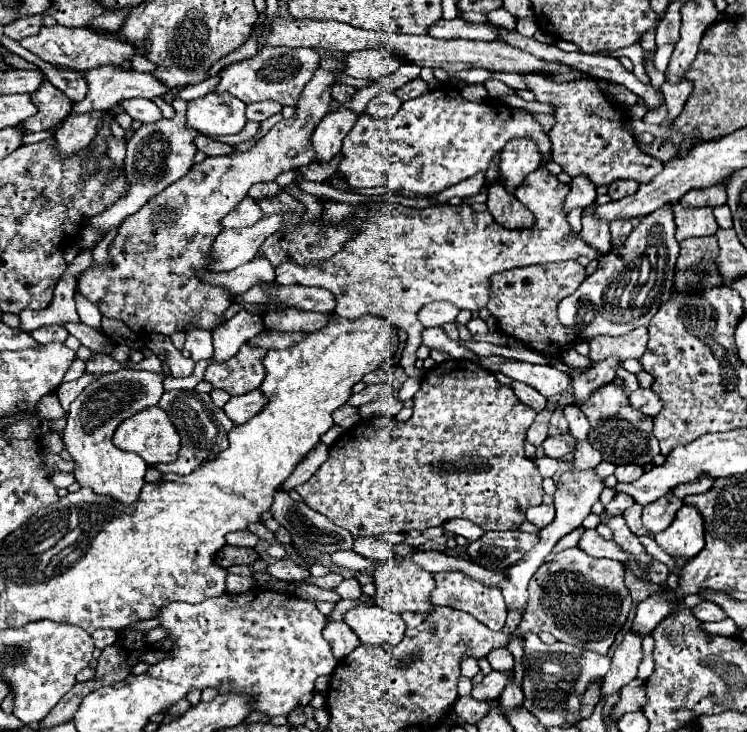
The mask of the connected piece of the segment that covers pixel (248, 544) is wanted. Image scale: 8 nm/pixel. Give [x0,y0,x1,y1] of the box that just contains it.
[226,530,258,548]

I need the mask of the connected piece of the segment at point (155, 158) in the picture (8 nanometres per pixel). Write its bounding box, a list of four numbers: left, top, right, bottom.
[88,98,198,234]

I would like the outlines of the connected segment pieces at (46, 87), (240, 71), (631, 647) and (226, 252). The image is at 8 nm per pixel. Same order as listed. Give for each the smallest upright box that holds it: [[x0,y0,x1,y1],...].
[[20,80,74,132],[214,48,320,106],[602,632,644,694],[210,216,282,272]]

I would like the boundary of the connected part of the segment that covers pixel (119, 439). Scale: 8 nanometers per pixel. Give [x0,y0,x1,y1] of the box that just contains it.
[114,406,180,466]

